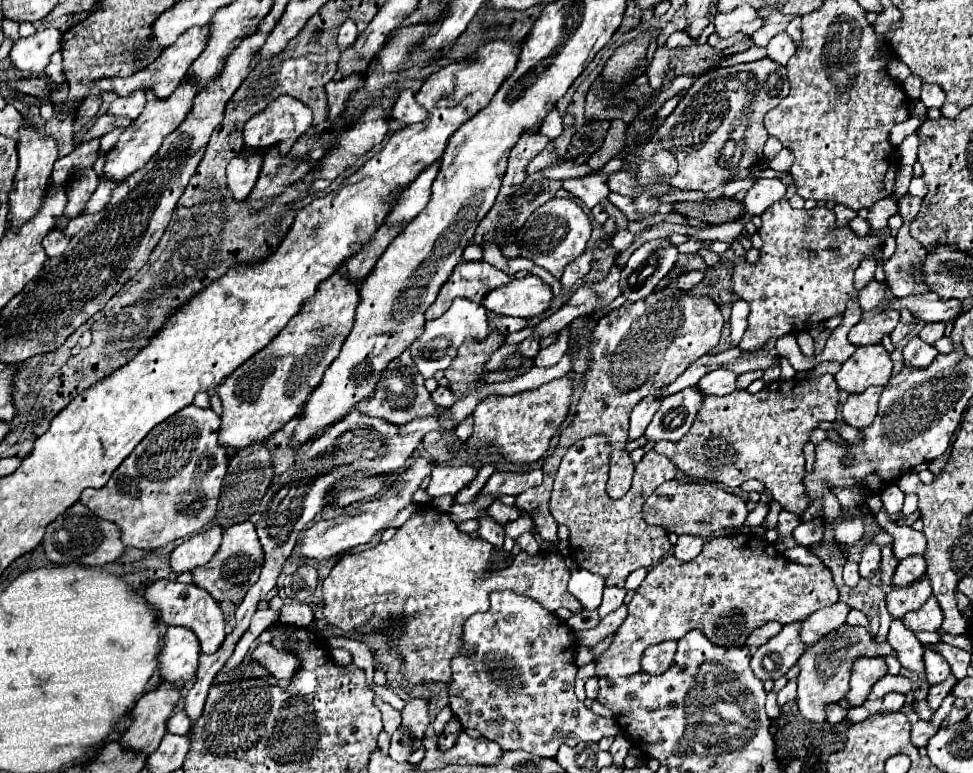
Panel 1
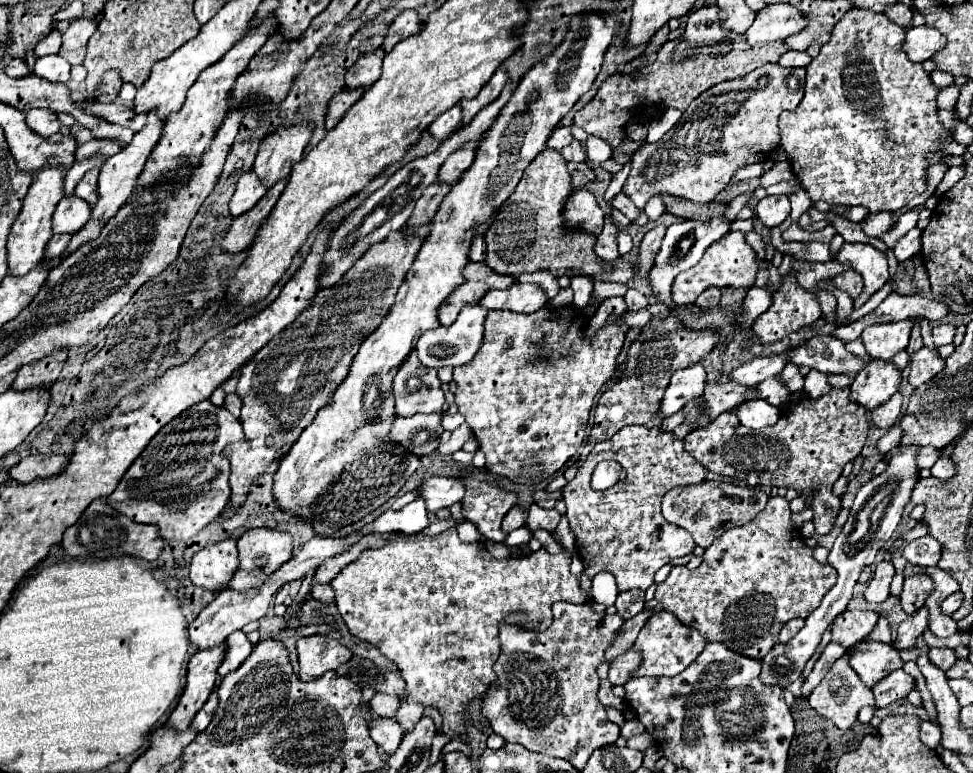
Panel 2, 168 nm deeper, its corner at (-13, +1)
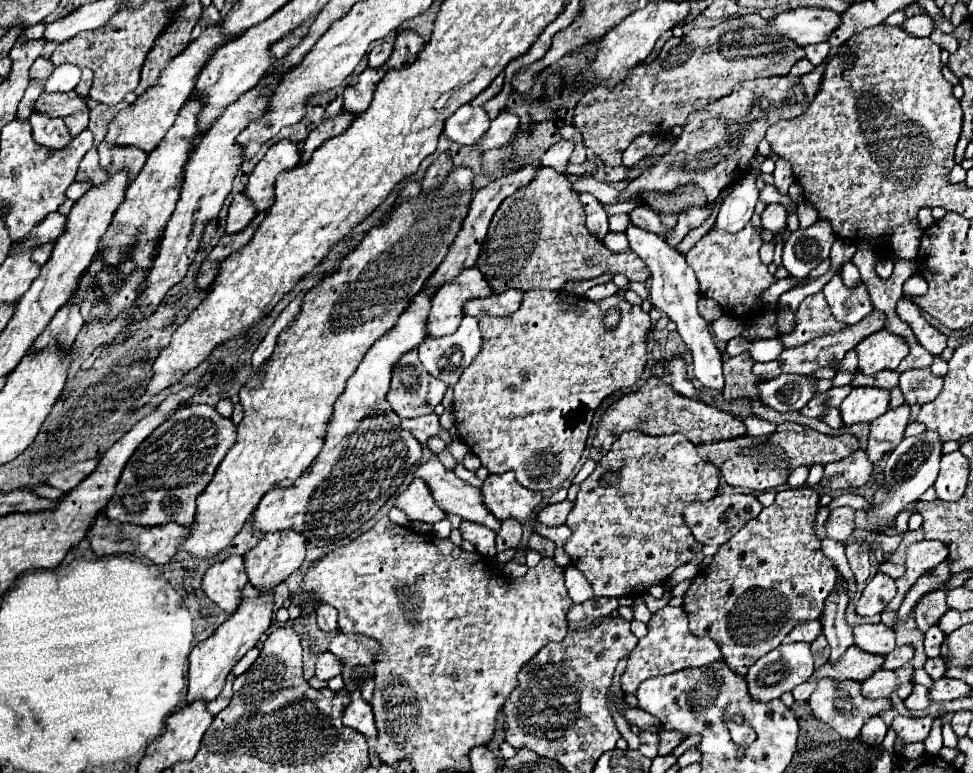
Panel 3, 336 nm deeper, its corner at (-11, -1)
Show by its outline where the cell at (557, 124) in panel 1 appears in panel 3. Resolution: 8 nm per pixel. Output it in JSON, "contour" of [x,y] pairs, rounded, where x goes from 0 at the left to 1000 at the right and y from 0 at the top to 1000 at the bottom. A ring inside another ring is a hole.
{"contour":[[[577,180],[577,182],[572,182],[570,188],[566,188],[566,190],[560,195],[560,201],[556,203],[556,211],[562,213],[562,216],[572,219],[575,224],[581,224],[581,216],[583,216],[583,208],[585,208],[585,203],[587,203],[589,190],[591,190],[589,182]]]}

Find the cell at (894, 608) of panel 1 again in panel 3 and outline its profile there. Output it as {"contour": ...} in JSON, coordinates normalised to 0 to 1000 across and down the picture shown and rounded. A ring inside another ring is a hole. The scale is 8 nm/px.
{"contour":[[[926,834],[926,837],[920,837],[912,850],[910,850],[910,858],[908,858],[908,863],[910,865],[916,865],[916,868],[920,868],[920,865],[924,865],[924,863],[928,863],[934,853],[938,853],[938,837],[936,834]]]}

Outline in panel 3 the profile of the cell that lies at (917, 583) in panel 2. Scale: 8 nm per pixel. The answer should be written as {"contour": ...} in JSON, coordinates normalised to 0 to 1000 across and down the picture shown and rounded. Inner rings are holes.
{"contour":[[[961,762],[961,765],[955,765],[951,767],[940,788],[938,788],[938,796],[940,796],[940,806],[947,816],[953,816],[959,806],[963,806],[967,801],[967,796],[973,790],[973,783],[971,783],[971,765],[969,762]]]}

